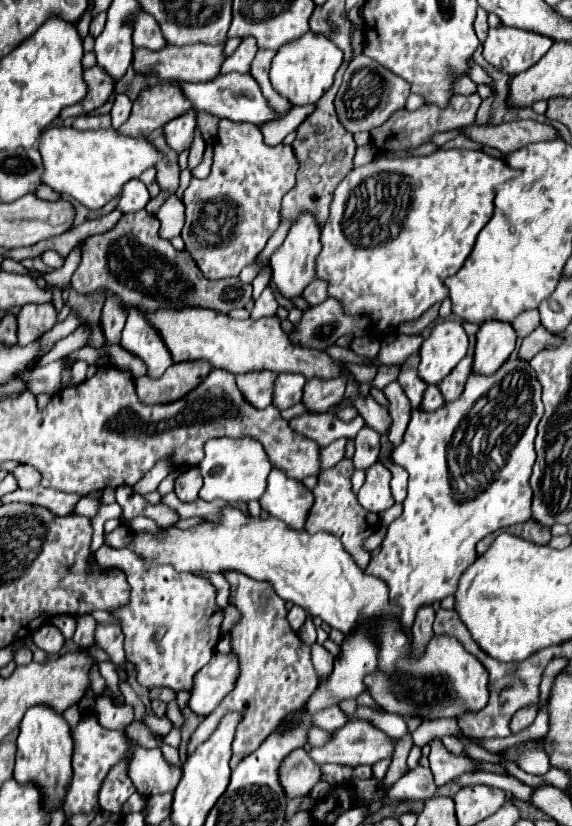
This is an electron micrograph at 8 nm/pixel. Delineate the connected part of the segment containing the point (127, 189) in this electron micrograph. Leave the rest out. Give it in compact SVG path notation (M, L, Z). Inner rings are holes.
M129 180L121 190L121 198L119 198L119 204L117 204L115 210L135 212L139 208L145 208L147 202L149 202L147 186L141 180Z

